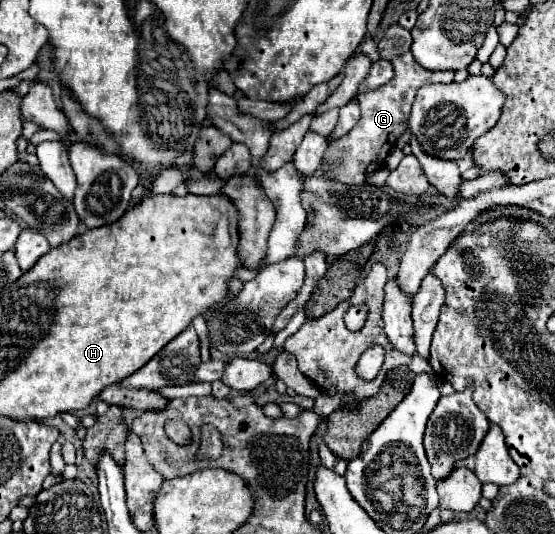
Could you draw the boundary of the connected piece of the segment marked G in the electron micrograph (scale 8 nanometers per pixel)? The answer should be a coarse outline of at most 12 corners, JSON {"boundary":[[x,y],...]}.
{"boundary":[[410,52],[394,56],[394,78],[358,94],[362,118],[330,144],[334,180],[364,184],[382,166],[418,88],[454,80]]}

